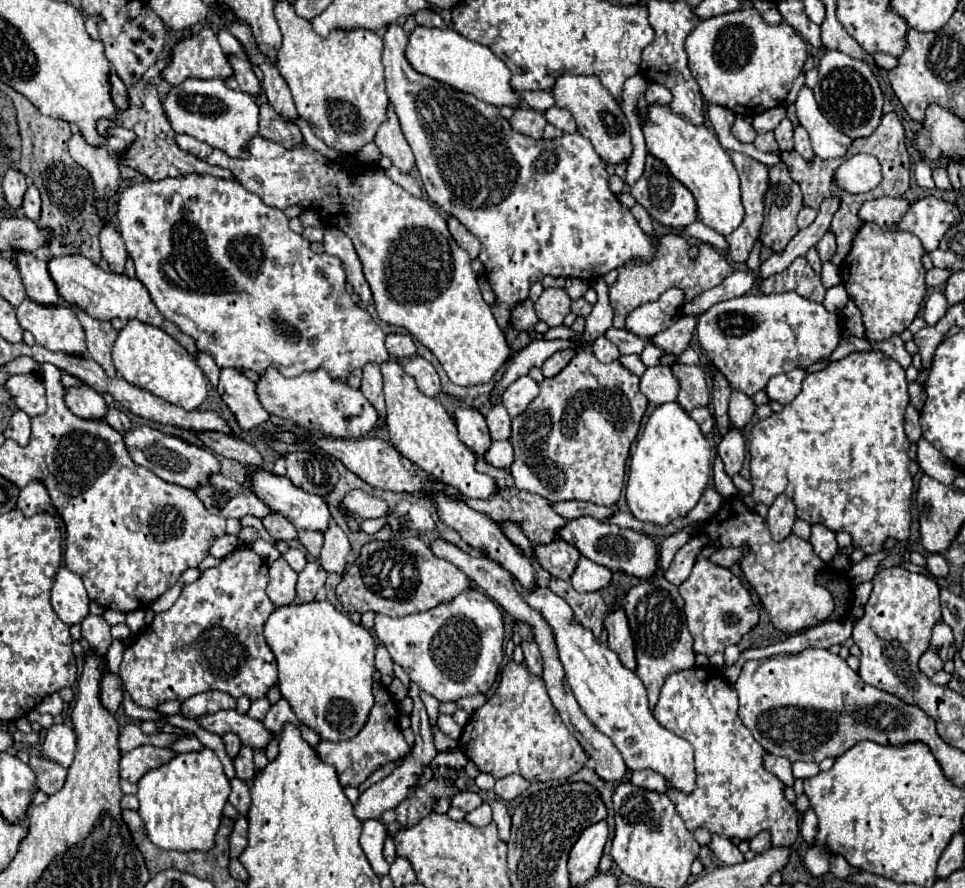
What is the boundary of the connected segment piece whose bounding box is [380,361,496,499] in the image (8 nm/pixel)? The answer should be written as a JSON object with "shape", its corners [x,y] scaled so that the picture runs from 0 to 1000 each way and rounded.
{"shape":[[[400,407],[394,411],[398,425],[398,445],[400,445],[400,479],[404,485],[404,499],[412,510],[425,517],[429,524],[446,533],[450,539],[460,542],[462,546],[473,548],[481,560],[504,562],[514,555],[514,544],[510,537],[499,535],[491,528],[491,510],[475,494],[473,479],[462,465],[458,454],[452,447],[441,447],[431,436],[431,429],[421,431],[419,413],[410,407]]]}

